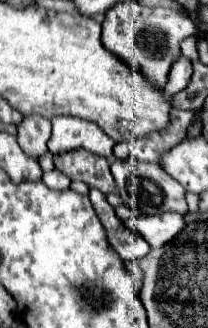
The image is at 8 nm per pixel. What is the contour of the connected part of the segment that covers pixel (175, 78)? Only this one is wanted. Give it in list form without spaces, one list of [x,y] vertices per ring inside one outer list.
[[[180,56],[168,74],[168,84],[164,86],[164,92],[168,92],[168,96],[178,94],[188,86],[190,78],[192,78],[192,62],[186,56]]]

